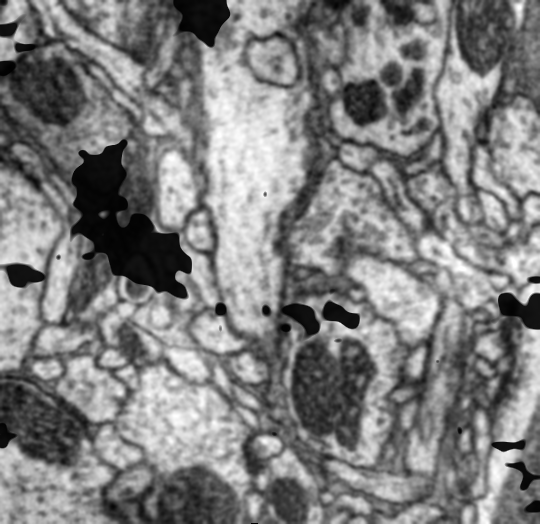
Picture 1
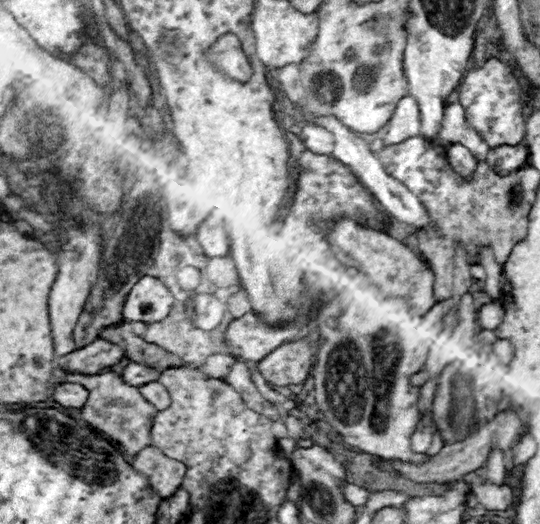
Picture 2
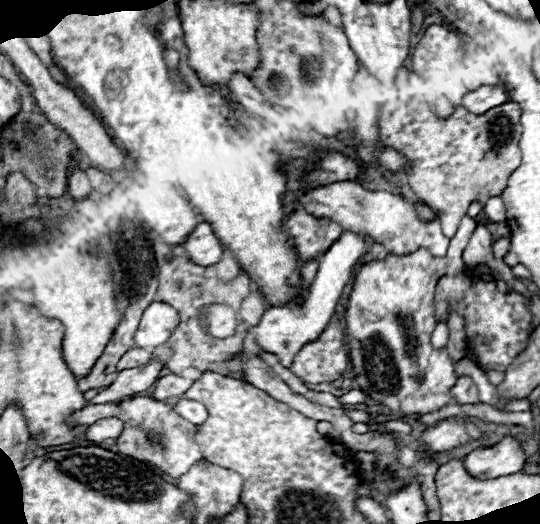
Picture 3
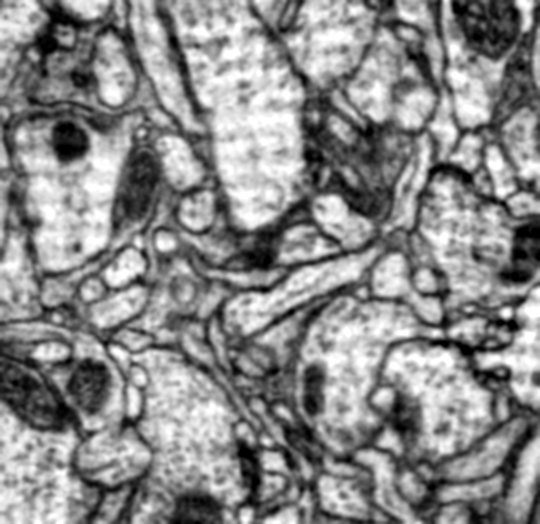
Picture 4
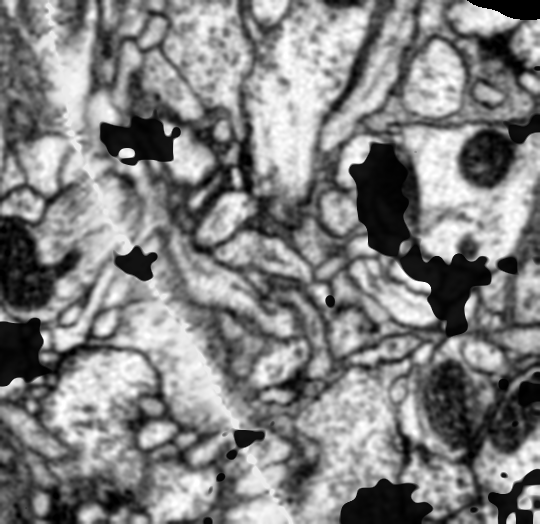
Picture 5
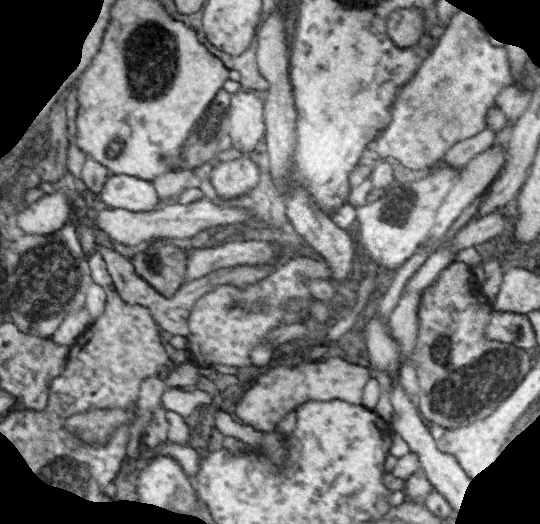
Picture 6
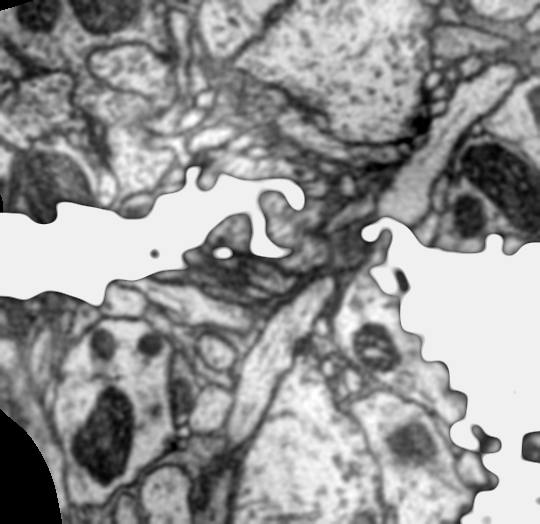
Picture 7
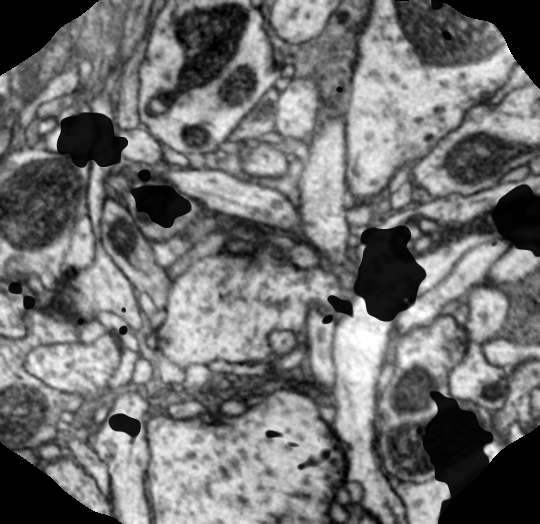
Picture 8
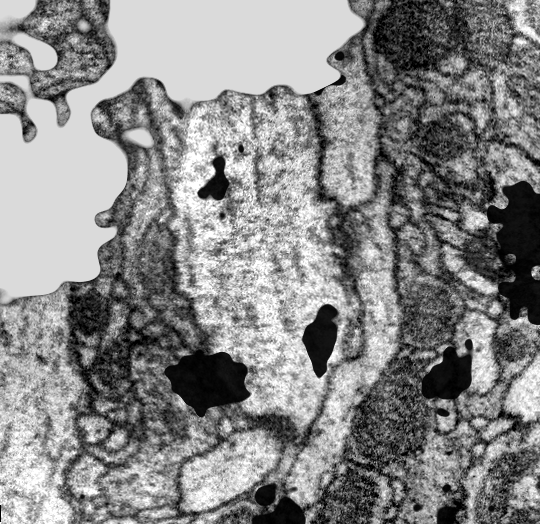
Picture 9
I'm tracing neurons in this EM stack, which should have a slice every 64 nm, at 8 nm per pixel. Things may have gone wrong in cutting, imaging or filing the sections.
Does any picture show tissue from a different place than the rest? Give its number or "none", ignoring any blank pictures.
9

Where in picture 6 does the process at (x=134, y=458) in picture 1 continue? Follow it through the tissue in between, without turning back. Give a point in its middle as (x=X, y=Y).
(x=25, y=367)

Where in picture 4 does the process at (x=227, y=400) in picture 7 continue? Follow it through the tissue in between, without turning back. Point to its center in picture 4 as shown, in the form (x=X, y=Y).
(x=182, y=169)

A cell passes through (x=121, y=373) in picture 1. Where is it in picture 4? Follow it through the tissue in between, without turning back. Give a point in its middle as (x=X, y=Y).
(x=139, y=377)

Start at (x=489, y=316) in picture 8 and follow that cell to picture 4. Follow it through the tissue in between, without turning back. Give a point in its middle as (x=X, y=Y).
(x=481, y=183)

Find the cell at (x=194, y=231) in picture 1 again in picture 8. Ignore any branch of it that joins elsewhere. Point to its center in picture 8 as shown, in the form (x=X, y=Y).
(x=266, y=162)

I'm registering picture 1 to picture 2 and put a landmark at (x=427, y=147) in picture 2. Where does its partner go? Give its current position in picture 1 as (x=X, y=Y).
(x=455, y=183)

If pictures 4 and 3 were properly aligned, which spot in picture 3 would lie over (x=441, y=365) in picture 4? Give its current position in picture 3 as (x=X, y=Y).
(x=467, y=288)

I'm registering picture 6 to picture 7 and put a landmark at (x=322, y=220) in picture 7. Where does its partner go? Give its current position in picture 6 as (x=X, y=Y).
(x=320, y=302)

